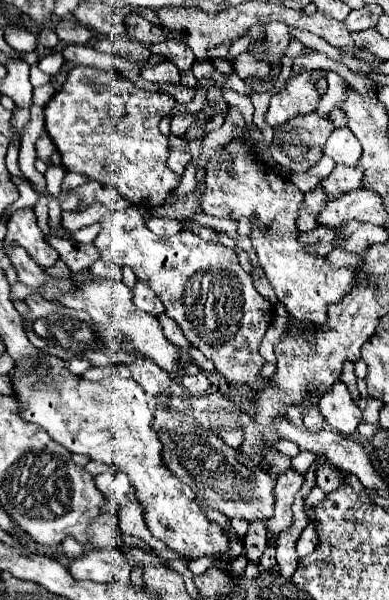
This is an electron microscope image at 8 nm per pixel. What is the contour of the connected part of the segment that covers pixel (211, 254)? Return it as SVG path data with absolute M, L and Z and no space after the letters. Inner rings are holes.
M133 205L123 211L109 211L101 219L101 223L103 223L103 229L93 241L99 247L101 257L119 267L129 265L135 271L135 275L159 295L159 299L165 305L165 313L173 321L177 321L177 325L181 327L189 343L215 363L215 369L223 379L235 385L259 383L261 369L265 365L265 359L259 353L259 345L263 341L265 331L269 329L273 321L273 307L267 299L263 299L255 291L251 275L239 265L235 251L221 243L203 241L191 231L179 231L173 237L159 237L147 229L143 211Z

